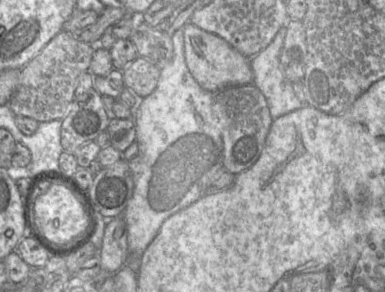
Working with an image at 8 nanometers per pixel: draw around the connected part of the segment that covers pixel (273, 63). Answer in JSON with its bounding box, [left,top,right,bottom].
[249,26,302,120]

